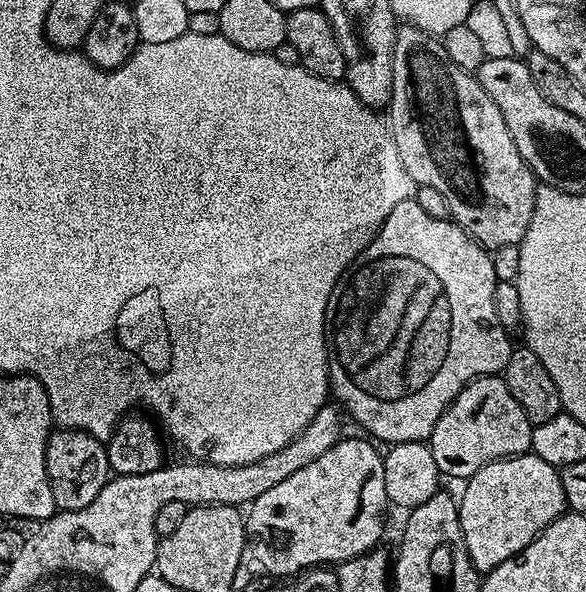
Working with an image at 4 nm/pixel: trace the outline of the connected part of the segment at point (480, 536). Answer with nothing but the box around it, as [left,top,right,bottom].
[458,454,568,573]

